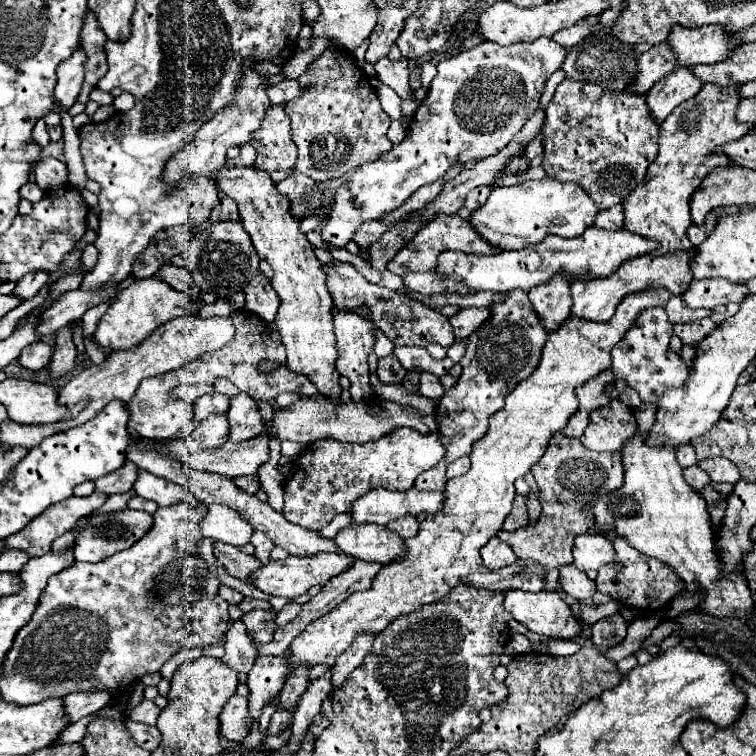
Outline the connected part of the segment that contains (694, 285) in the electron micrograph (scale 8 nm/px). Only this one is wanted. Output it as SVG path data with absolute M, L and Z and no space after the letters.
M711 278L711 280L691 280L689 288L679 294L679 298L685 302L687 308L709 308L713 310L719 304L729 302L741 302L747 296L745 286L729 284L729 280Z

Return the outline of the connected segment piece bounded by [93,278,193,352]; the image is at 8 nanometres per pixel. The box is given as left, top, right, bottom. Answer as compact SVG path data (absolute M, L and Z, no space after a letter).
M143 278L135 280L127 290L117 292L113 304L105 312L105 316L99 320L99 326L93 334L93 340L101 348L109 348L111 352L119 350L131 350L145 342L161 324L173 320L175 316L185 316L187 310L191 310L191 300L185 292L175 290L167 282L155 280L155 278Z

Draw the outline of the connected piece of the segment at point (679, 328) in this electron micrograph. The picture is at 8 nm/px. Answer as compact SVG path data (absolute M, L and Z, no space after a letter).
M701 318L687 324L675 324L675 334L681 338L683 344L697 344L705 336L709 336L715 328L717 324L711 318Z

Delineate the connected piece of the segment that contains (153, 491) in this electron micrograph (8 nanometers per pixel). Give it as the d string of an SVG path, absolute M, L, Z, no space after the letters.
M137 470L137 480L133 484L133 490L143 496L149 498L153 502L157 502L159 506L171 506L177 502L187 502L187 504L197 504L197 498L193 494L189 494L185 488L181 488L179 484L165 480L165 478L157 478L147 470Z

